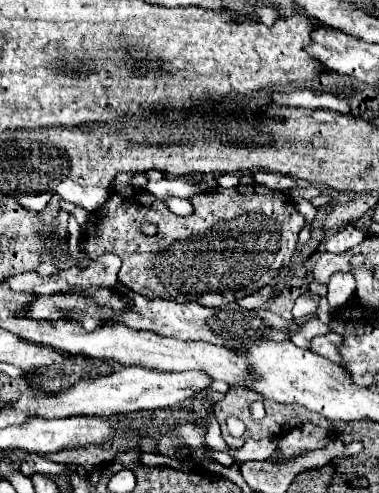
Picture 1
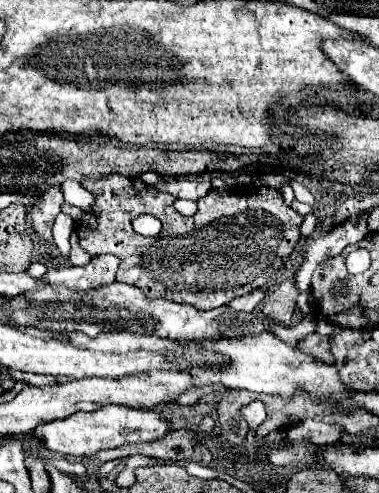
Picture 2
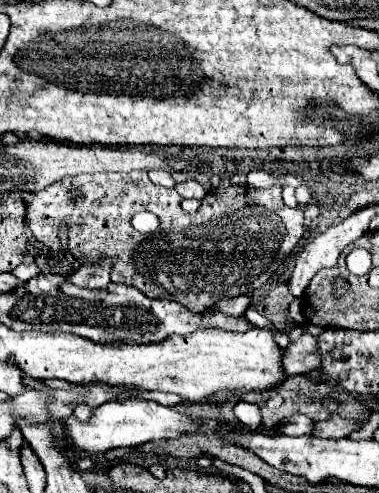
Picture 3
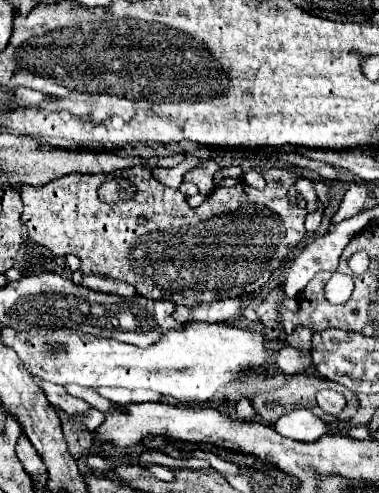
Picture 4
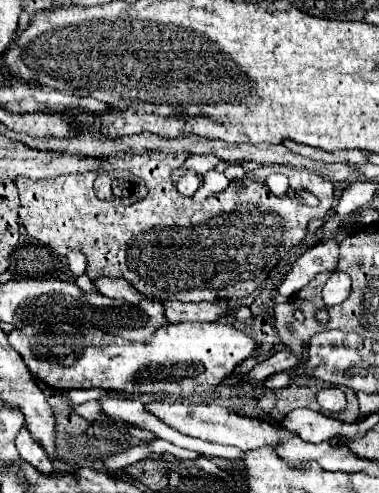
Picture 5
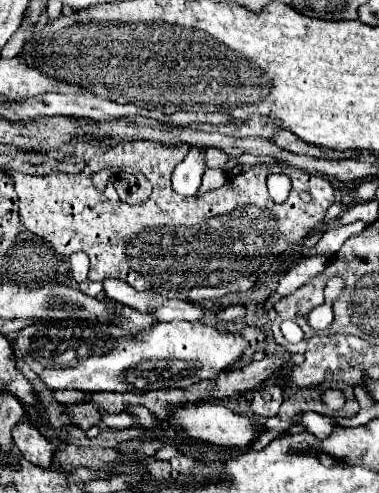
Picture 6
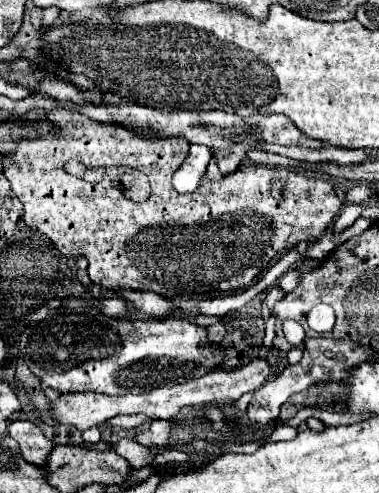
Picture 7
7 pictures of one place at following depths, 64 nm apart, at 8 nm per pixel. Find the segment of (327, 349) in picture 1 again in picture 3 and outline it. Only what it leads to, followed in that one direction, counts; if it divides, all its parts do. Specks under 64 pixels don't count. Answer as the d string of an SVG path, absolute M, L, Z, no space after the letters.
M302 334L298 340L294 340L284 354L284 370L294 374L306 374L314 368L320 368L322 364L322 352L318 348L318 338L310 334Z

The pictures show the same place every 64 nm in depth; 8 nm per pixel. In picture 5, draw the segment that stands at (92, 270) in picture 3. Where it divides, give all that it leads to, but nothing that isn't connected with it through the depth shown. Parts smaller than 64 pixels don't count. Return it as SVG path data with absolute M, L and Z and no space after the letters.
M98 278L92 280L92 284L96 286L96 290L108 298L116 298L116 300L126 300L130 304L138 304L144 296L132 286L128 284L124 278Z

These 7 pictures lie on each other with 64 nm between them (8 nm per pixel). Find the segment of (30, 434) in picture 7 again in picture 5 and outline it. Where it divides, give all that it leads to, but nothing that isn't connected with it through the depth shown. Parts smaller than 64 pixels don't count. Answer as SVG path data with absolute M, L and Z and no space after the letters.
M24 428L20 430L20 436L16 436L16 448L18 448L20 458L22 458L24 462L32 464L40 474L46 474L46 476L52 474L54 466L52 466L52 462L48 460L46 452L40 450L40 444L36 444L36 442L32 440L32 436L28 436L28 432L26 432Z

